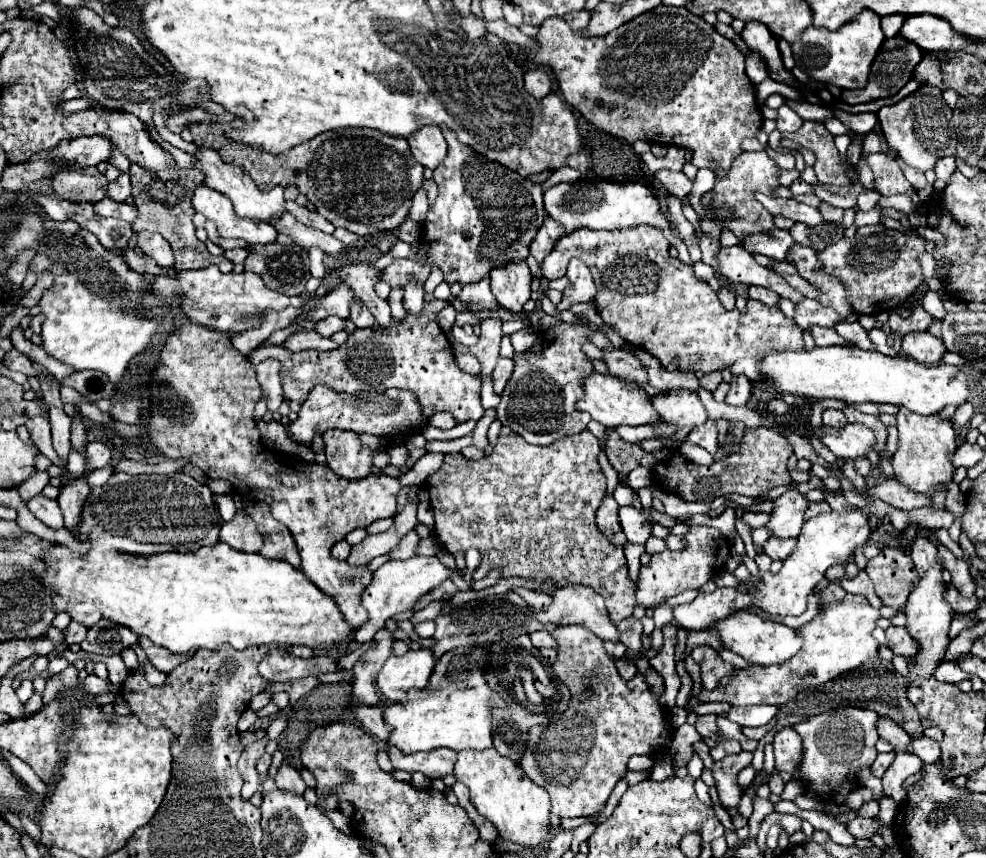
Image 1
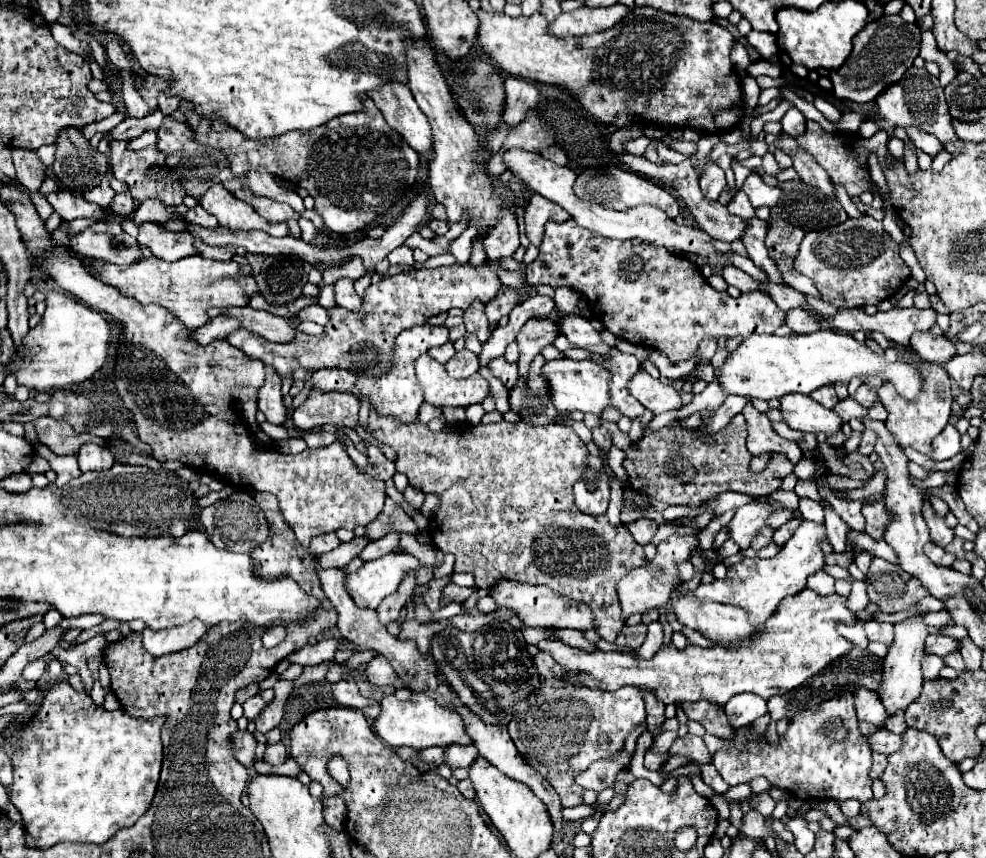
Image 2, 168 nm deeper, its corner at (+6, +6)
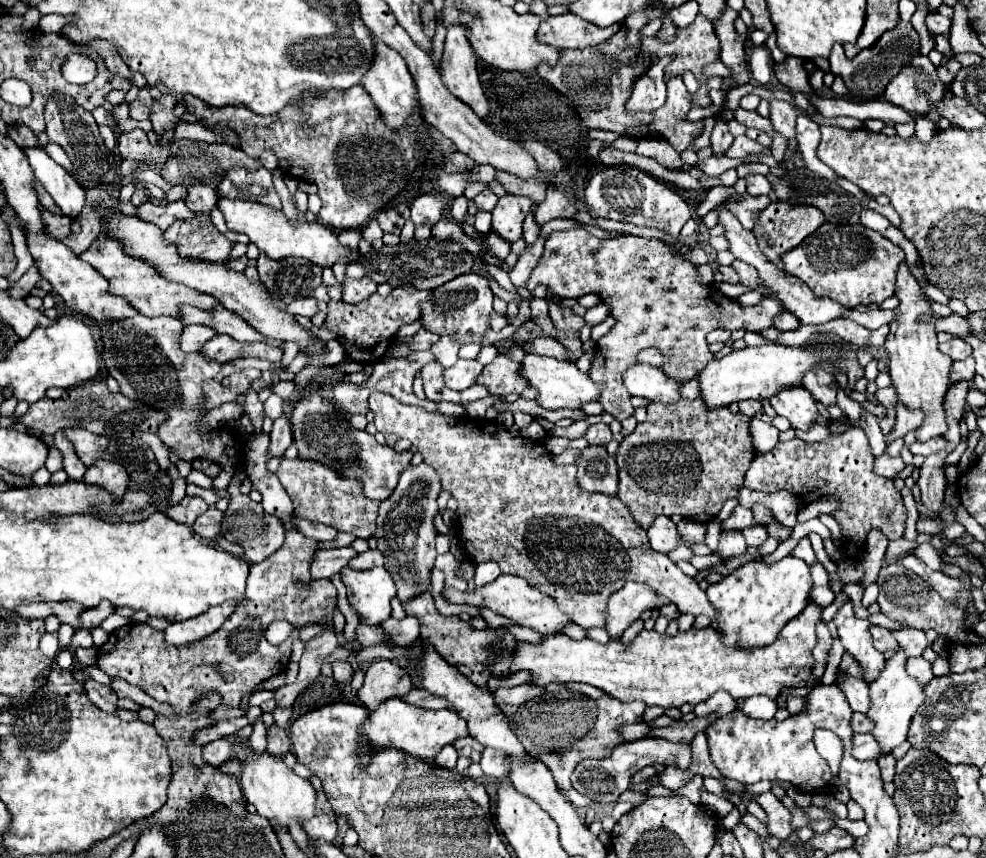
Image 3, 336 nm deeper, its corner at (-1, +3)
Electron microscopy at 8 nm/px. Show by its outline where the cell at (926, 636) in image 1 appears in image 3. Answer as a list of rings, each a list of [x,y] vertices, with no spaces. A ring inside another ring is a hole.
[[[897,650],[897,654],[891,660],[887,660],[887,666],[881,672],[881,676],[871,684],[871,708],[867,712],[867,718],[875,724],[871,734],[879,742],[883,756],[891,754],[893,748],[897,748],[899,744],[905,742],[907,730],[909,730],[909,724],[911,724],[911,718],[913,718],[913,712],[925,700],[923,686],[917,684],[913,678],[909,678],[909,674],[905,672],[905,660],[907,660],[905,654]]]

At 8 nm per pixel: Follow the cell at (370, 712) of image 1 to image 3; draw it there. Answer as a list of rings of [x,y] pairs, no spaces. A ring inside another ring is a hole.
[[[333,662],[331,668],[333,668],[333,678],[335,678],[339,684],[347,684],[347,682],[351,682],[353,668],[351,668],[349,662]]]

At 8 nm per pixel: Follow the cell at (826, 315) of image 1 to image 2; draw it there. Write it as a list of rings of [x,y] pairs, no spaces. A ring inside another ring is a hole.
[[[770,283],[768,287],[760,285],[760,291],[768,293],[782,311],[790,311],[794,307],[806,307],[806,295],[796,291],[790,285],[774,285],[774,283]]]

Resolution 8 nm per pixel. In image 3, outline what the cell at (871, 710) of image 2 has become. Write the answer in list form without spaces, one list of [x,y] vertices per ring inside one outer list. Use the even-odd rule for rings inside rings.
[[[837,674],[837,686],[847,696],[851,710],[865,714],[869,710],[869,686],[861,678]]]

